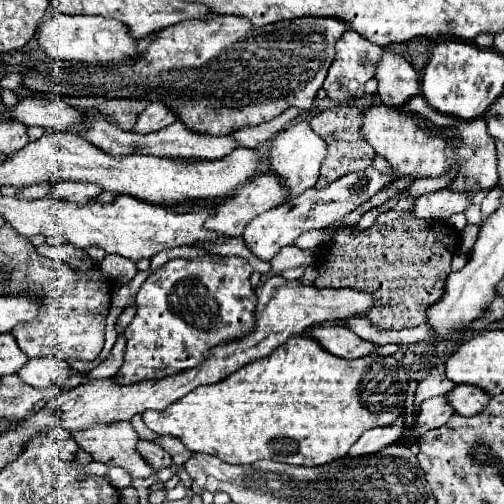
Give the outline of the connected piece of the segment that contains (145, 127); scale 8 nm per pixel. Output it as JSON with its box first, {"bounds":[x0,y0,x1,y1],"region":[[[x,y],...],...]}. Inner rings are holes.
{"bounds":[134,100,178,134],"region":[[[156,100],[156,102],[148,104],[148,108],[138,116],[134,130],[140,134],[148,134],[148,132],[162,130],[162,128],[174,124],[176,120],[178,120],[178,116],[170,110],[170,106],[162,100]]]}

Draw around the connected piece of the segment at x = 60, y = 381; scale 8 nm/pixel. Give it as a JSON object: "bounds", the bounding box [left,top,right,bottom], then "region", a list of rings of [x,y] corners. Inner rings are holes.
{"bounds":[16,356,72,388],"region":[[[46,356],[46,358],[30,358],[16,374],[24,384],[32,388],[46,388],[46,386],[64,386],[72,370],[66,368],[62,360]]]}

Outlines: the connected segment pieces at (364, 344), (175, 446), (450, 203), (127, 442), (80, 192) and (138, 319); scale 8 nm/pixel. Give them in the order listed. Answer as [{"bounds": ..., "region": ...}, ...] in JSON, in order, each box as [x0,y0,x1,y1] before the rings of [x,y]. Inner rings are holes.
[{"bounds":[306,324,378,358],"region":[[[324,324],[306,330],[306,336],[312,336],[320,342],[324,350],[342,358],[360,358],[372,354],[378,346],[356,336],[348,326],[342,324]]]},{"bounds":[156,436,192,466],"region":[[[160,436],[160,438],[156,438],[156,442],[168,450],[168,454],[172,456],[174,466],[182,466],[186,460],[192,458],[192,452],[176,436]]]},{"bounds":[412,190,486,220],"region":[[[438,190],[438,192],[430,192],[424,196],[418,196],[412,208],[412,214],[418,218],[434,218],[434,220],[446,220],[456,212],[464,212],[466,206],[470,202],[480,204],[482,194],[486,192],[478,192],[472,198],[466,198],[464,194],[454,194],[450,190]]]},{"bounds":[72,422,152,478],"region":[[[130,422],[94,424],[86,430],[74,430],[72,438],[98,462],[122,466],[134,478],[148,478],[152,474],[150,466],[146,466],[136,452],[138,434],[132,430]]]},{"bounds":[50,182,102,204],"region":[[[58,182],[50,196],[54,200],[62,200],[62,202],[72,202],[72,204],[86,204],[92,198],[96,198],[102,190],[98,190],[98,186],[78,186],[74,182]]]},{"bounds":[116,256,254,384],"region":[[[226,256],[218,262],[210,258],[172,258],[164,266],[154,270],[136,294],[138,312],[124,332],[126,356],[122,370],[116,374],[118,382],[132,384],[140,380],[154,380],[182,372],[186,368],[194,368],[198,362],[202,362],[202,358],[206,358],[210,346],[246,334],[246,330],[254,326],[254,290],[250,286],[252,272],[254,270],[250,268],[250,264],[244,258],[236,256]]]}]

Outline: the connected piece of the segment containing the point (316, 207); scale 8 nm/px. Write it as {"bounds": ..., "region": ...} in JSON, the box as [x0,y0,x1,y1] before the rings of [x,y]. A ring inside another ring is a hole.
{"bounds":[244,168,394,260],"region":[[[366,168],[362,172],[348,172],[342,178],[326,184],[324,188],[308,188],[306,192],[302,192],[300,196],[284,202],[282,206],[268,210],[266,214],[260,214],[258,218],[254,218],[254,222],[250,222],[250,226],[246,226],[244,230],[244,240],[248,244],[248,248],[262,260],[272,260],[282,246],[292,244],[300,234],[310,232],[310,230],[324,230],[334,226],[338,220],[342,220],[346,214],[354,212],[360,204],[364,204],[366,200],[370,200],[376,192],[382,190],[382,186],[386,182],[390,182],[394,178],[394,172],[388,170],[388,174],[380,174],[374,168]]]}

